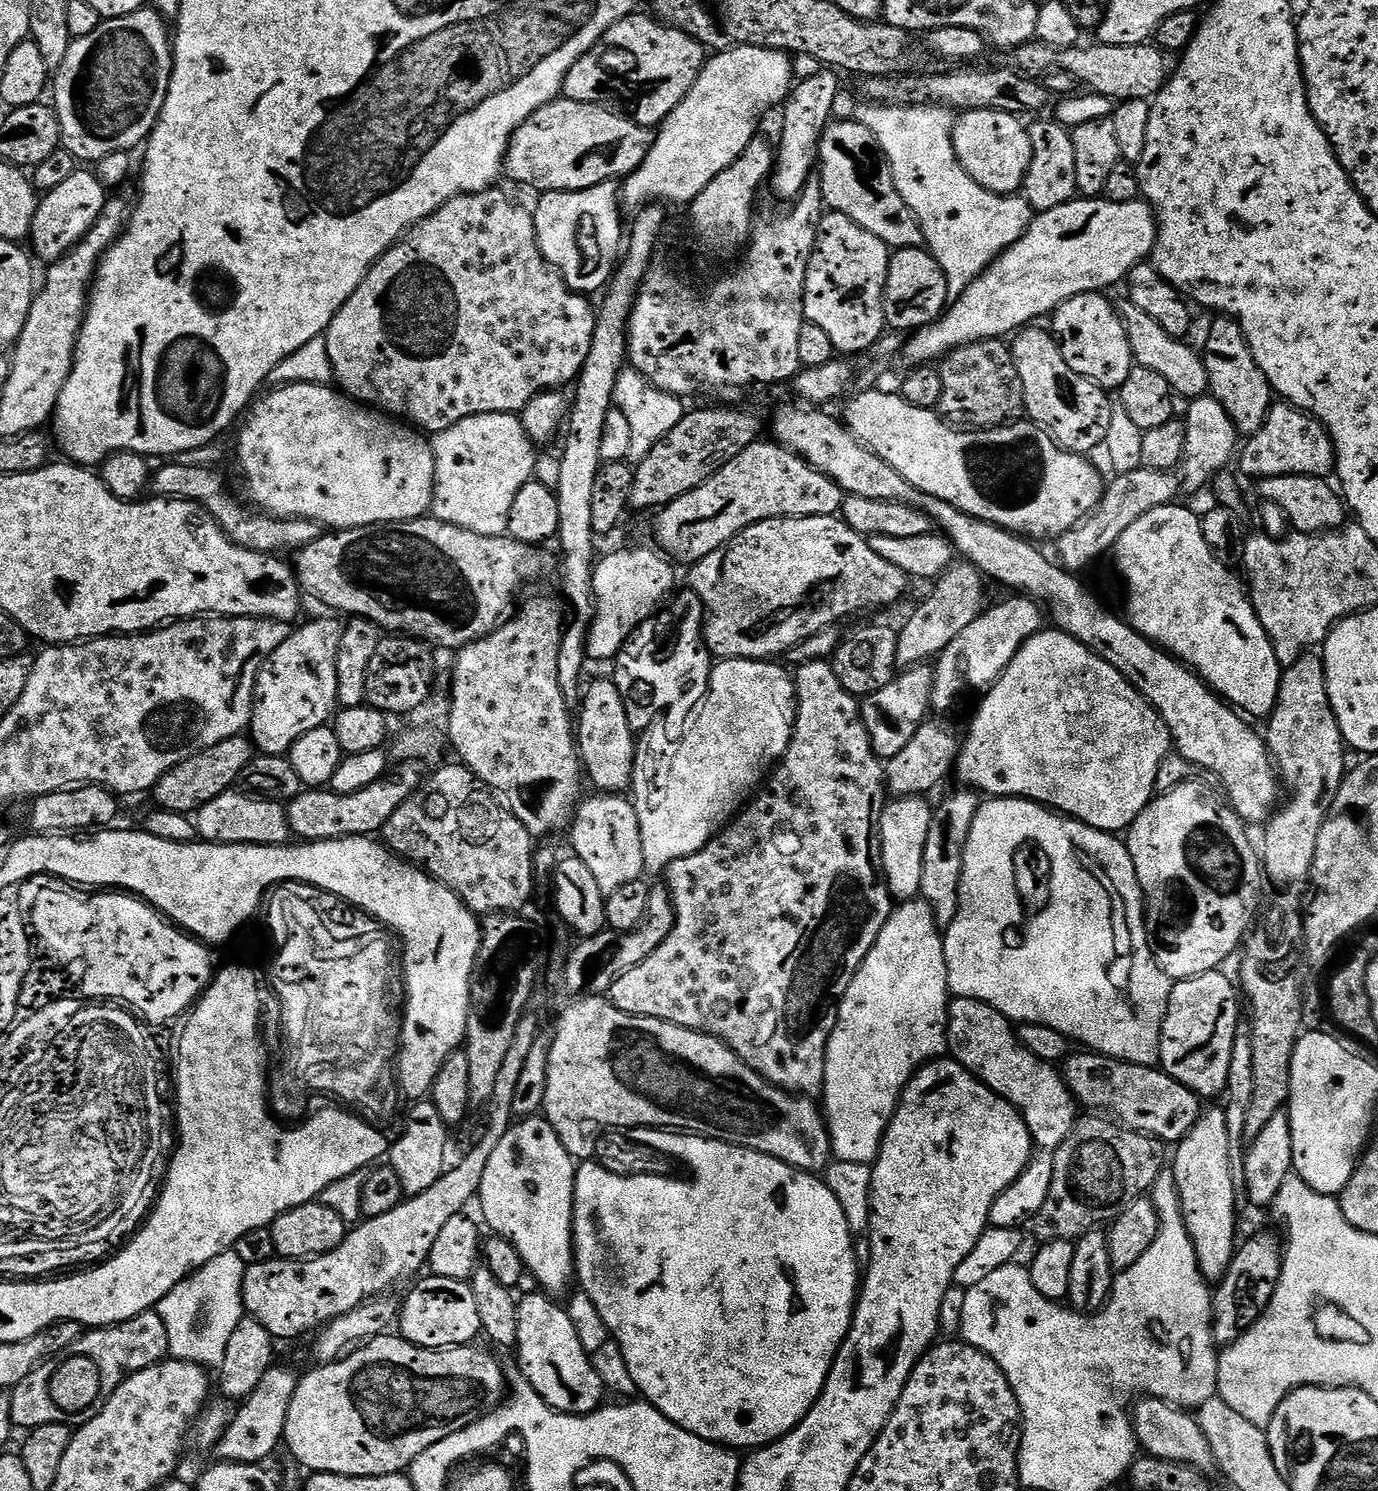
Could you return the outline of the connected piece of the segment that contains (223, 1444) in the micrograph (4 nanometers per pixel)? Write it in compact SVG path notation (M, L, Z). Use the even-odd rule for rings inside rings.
M274 1366L266 1370L266 1378L262 1378L262 1382L258 1382L258 1386L248 1395L247 1400L235 1409L232 1421L216 1443L215 1459L230 1464L263 1465L264 1459L276 1447L281 1447L286 1430L286 1414L290 1410L297 1383L297 1373L292 1373L288 1368Z

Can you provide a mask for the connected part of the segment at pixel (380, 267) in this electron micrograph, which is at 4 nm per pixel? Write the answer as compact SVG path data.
M493 186L484 192L468 192L465 196L455 196L453 200L443 204L439 210L434 214L430 214L425 220L419 220L419 222L413 224L387 252L383 252L376 259L375 266L366 274L366 278L360 283L358 290L354 290L354 294L350 294L350 298L344 303L342 310L338 310L338 314L330 322L326 333L328 349L330 350L330 362L332 363L332 374L339 391L343 392L344 395L350 396L353 400L365 406L371 406L393 418L399 418L401 421L407 422L409 425L415 426L425 433L435 434L446 430L450 426L454 426L454 422L462 422L462 418L470 418L474 414L523 413L524 407L539 393L563 389L563 384L571 385L576 377L580 375L582 366L586 362L586 354L590 354L590 346L594 342L597 309L594 307L594 304L588 301L591 299L587 295L569 290L568 283L561 278L560 273L549 268L548 264L544 261L544 255L540 252L538 238L536 237L535 215L529 209L527 212L522 205L515 204L506 193L499 192L498 189L499 187Z

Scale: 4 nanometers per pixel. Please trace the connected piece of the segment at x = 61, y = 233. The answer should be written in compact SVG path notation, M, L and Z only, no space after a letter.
M78 170L70 174L70 179L62 182L62 186L43 193L42 199L36 205L30 233L30 245L33 248L31 251L35 259L51 262L64 257L74 245L84 239L94 222L98 222L98 218L104 213L105 199L105 188L98 182L95 171L92 170Z

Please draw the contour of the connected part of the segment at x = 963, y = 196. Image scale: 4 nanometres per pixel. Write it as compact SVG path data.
M864 102L857 107L856 119L862 126L866 126L866 130L874 134L874 138L878 138L880 148L884 151L892 171L894 186L898 194L902 194L902 202L910 206L914 218L920 223L928 251L932 253L938 266L942 266L942 274L946 274L949 297L961 296L998 257L1003 256L1008 248L1022 238L1022 234L1032 224L1034 209L1029 206L1023 195L999 196L978 186L978 182L974 182L974 178L966 174L954 150L954 116L949 109L930 104L901 106Z

